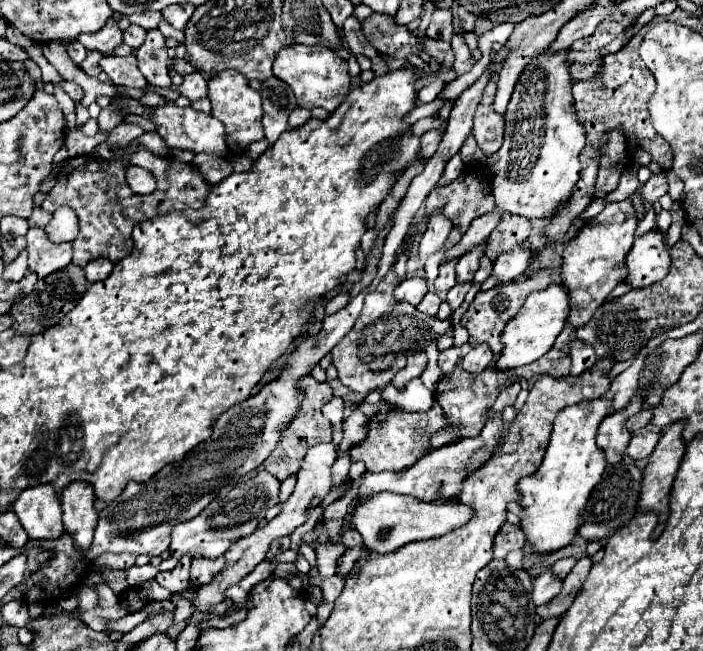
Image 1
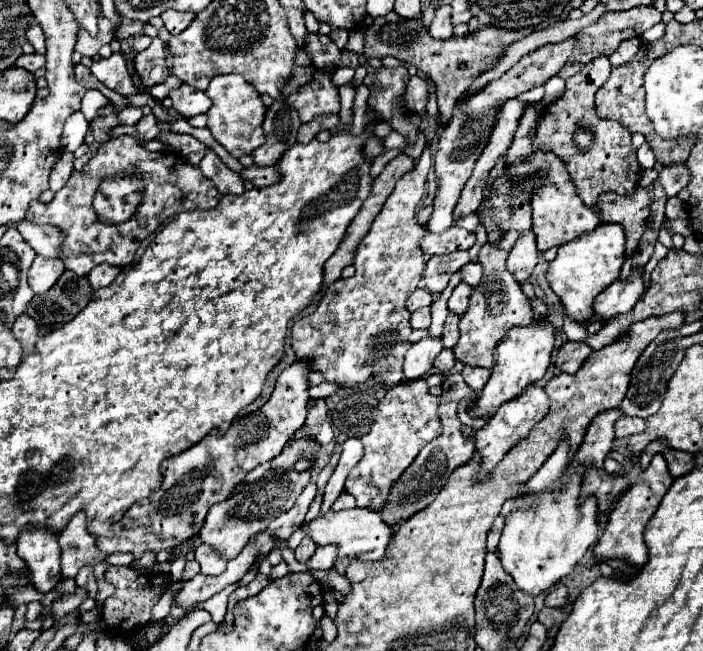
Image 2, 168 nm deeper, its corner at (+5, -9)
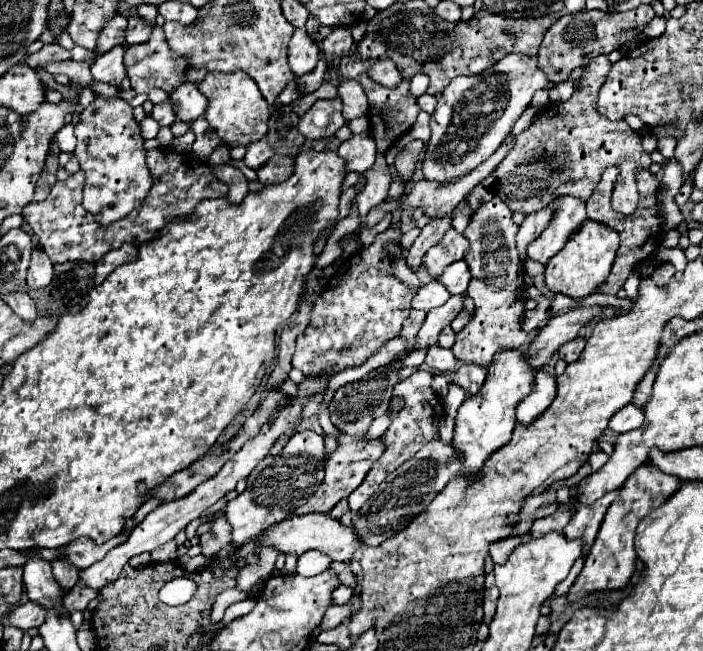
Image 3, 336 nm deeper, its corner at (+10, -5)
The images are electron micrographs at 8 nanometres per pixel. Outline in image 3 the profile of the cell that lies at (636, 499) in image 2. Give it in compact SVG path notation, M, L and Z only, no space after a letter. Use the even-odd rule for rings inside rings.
M646 464L640 466L620 488L618 498L612 502L612 506L608 508L602 526L598 530L596 542L588 554L588 558L584 560L584 568L580 572L580 576L576 578L574 586L570 588L568 594L568 602L576 602L586 594L592 592L600 592L600 590L622 590L632 572L634 572L634 562L636 562L636 552L634 552L634 532L638 522L650 514L654 510L654 506L658 504L658 496L660 502L664 502L666 492L676 492L680 486L680 478L670 476L660 472L654 464Z

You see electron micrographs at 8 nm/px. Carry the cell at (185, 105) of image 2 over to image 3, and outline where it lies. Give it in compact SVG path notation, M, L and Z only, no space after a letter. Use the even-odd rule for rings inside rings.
M186 82L180 88L176 88L174 94L170 96L170 100L174 104L174 112L176 112L178 120L182 120L182 122L194 122L194 120L202 118L206 112L206 106L208 106L206 96L192 82Z

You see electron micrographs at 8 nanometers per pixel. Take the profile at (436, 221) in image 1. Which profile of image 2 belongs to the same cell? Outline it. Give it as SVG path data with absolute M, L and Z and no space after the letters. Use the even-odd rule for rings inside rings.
M569 38L565 42L559 44L547 44L541 46L539 50L523 56L511 70L507 70L501 78L493 80L487 84L485 90L481 90L479 94L475 94L465 110L455 108L453 110L453 118L451 122L445 126L445 132L439 138L439 148L435 154L435 176L437 176L437 192L435 192L435 200L433 200L433 214L427 222L427 230L429 232L445 232L453 226L453 208L459 200L459 194L465 186L465 182L469 180L471 172L473 172L473 164L479 158L479 154L483 152L483 146L487 144L487 138L491 134L493 122L495 122L495 112L497 108L509 100L515 98L521 92L531 90L533 86L541 86L545 84L547 78L555 76L561 66L567 62L567 58L571 56L571 50L575 46L575 38Z

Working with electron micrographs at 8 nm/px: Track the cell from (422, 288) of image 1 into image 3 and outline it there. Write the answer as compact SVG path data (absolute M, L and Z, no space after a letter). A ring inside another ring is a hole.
M432 280L430 284L422 286L416 296L412 298L412 308L418 308L418 310L432 310L436 306L442 306L446 300L450 298L450 292L436 280Z

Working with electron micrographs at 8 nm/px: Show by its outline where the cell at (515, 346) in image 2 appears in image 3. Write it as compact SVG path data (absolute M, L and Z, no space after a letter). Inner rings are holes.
M502 350L494 356L492 364L488 366L488 376L482 390L462 402L456 416L452 446L464 460L464 478L478 476L482 472L482 466L486 464L486 458L490 458L490 452L500 450L512 438L516 426L514 406L530 394L534 374L536 372L528 366L522 350Z

